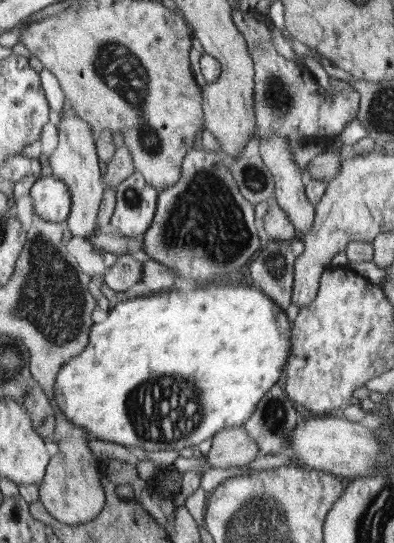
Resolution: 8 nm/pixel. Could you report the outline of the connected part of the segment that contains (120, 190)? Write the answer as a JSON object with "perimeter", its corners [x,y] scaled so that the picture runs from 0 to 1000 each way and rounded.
{"perimeter":[[[348,313],[294,343],[294,381],[279,409],[310,435],[365,431],[393,400],[401,350]]]}

